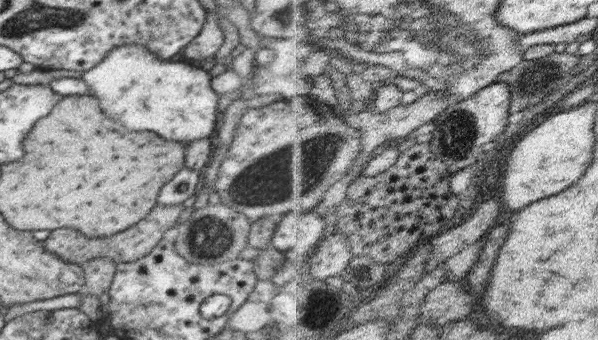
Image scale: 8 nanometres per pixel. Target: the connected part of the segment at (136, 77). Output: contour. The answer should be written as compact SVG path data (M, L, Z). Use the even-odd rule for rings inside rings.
M129 44L111 49L101 63L84 71L81 79L89 86L91 95L99 99L105 115L113 121L121 121L131 131L155 131L157 135L179 143L213 136L220 95L211 88L212 76L202 67L193 67L181 61L165 61L142 45Z

